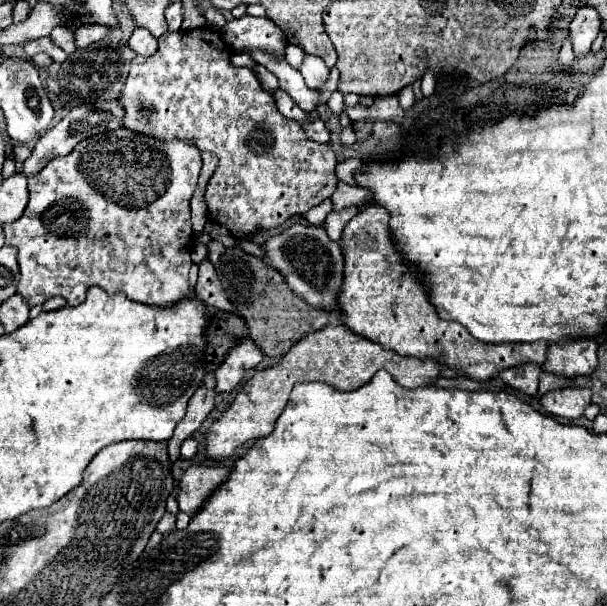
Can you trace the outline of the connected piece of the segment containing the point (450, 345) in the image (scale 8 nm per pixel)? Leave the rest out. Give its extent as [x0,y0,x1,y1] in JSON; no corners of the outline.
[337,206,545,382]

